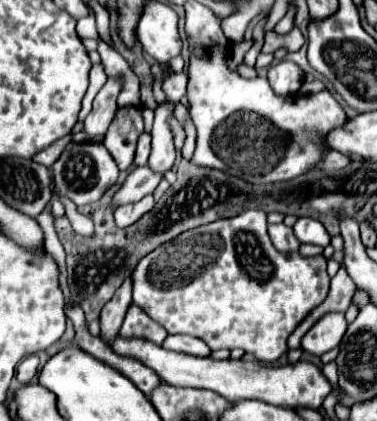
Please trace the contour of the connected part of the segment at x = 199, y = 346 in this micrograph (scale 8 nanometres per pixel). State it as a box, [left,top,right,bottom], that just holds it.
[163,334,209,356]

